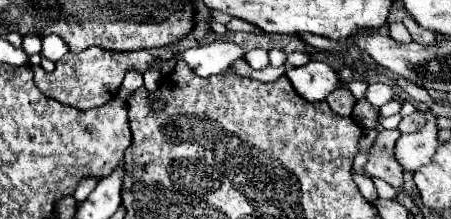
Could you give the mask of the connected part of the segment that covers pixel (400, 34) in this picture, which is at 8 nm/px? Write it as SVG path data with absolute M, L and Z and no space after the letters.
M392 22L392 26L388 30L390 30L390 38L394 38L396 42L412 42L410 32L406 30L406 26L402 22Z

